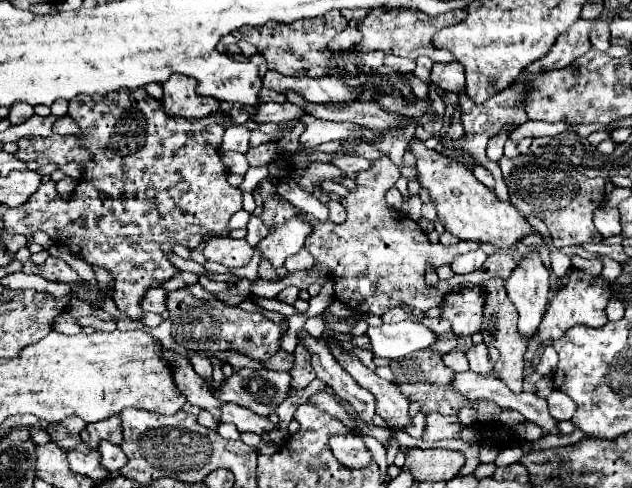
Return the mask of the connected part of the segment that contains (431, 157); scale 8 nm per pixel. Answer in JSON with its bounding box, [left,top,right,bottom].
[411,139,535,249]

